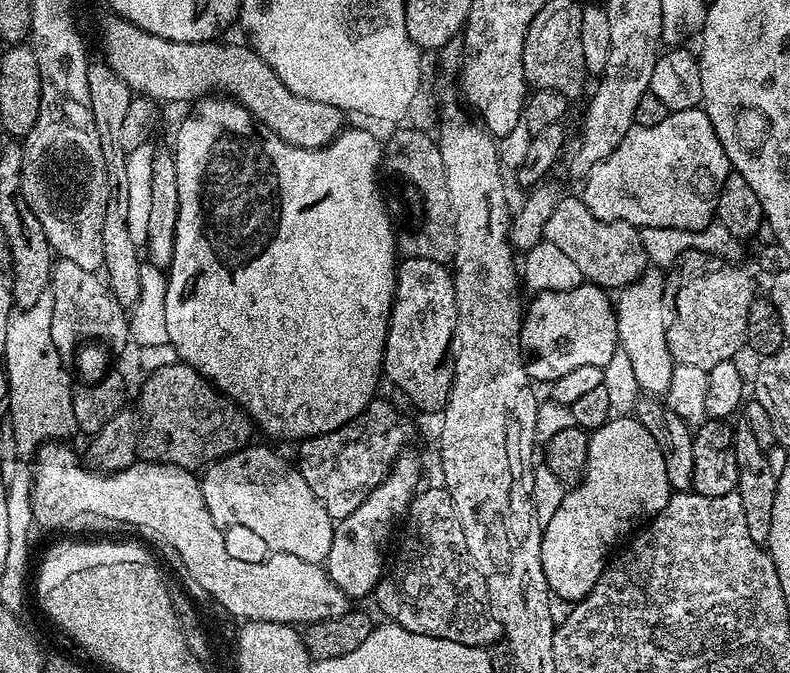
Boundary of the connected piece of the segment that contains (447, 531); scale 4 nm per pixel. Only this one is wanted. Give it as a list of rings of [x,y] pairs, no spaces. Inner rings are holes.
[[[443,486],[426,488],[417,491],[412,505],[408,507],[408,515],[402,524],[404,537],[400,540],[400,549],[397,550],[393,560],[391,557],[384,575],[376,584],[374,601],[376,600],[377,606],[388,615],[385,617],[391,623],[402,626],[414,634],[442,638],[458,642],[462,646],[487,649],[488,644],[503,637],[504,628],[492,613],[486,582],[470,558],[466,546],[466,534],[462,534],[462,522],[454,510],[454,502],[447,488]]]

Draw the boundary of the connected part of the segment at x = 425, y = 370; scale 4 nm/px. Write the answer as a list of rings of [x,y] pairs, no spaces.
[[[430,258],[401,259],[396,270],[396,301],[392,304],[392,317],[388,323],[384,347],[383,375],[395,382],[399,395],[405,396],[416,408],[424,412],[443,413],[452,389],[452,340],[456,337],[456,291],[452,272],[445,265]]]

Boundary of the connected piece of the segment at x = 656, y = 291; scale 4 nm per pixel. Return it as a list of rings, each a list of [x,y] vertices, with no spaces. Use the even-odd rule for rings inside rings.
[[[649,267],[638,279],[619,289],[614,296],[620,348],[630,358],[631,368],[641,393],[664,394],[670,386],[674,361],[666,342],[666,276],[661,269]]]

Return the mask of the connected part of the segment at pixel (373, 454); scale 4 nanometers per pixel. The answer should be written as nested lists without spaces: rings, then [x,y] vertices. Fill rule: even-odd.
[[[374,398],[368,404],[367,410],[357,420],[346,422],[346,426],[333,432],[318,434],[309,440],[299,441],[298,467],[302,478],[306,478],[306,486],[310,486],[310,490],[314,490],[316,499],[324,503],[326,514],[330,514],[330,518],[334,522],[346,518],[346,514],[354,514],[354,510],[358,510],[358,506],[362,506],[362,502],[368,497],[368,492],[377,488],[385,476],[389,475],[396,457],[405,451],[407,444],[404,443],[412,436],[412,424],[394,405],[395,403],[387,400]]]

